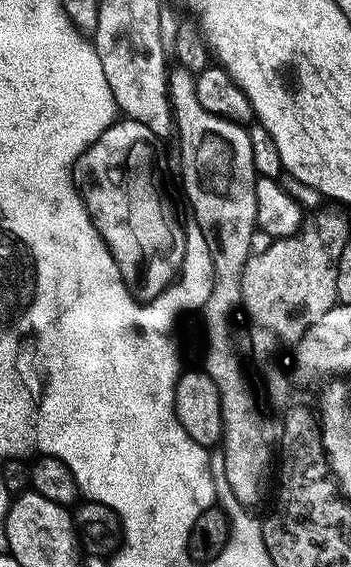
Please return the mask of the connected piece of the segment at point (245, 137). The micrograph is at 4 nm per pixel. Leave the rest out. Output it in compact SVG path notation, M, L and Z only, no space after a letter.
M174 66L169 69L167 78L167 94L170 96L170 108L173 112L173 127L176 129L176 139L178 138L178 164L182 167L182 188L186 191L186 200L190 203L193 220L200 226L200 230L204 234L204 242L208 242L208 254L212 254L212 270L214 271L214 281L212 282L212 294L208 294L208 302L200 310L202 316L202 324L206 327L206 364L204 370L212 378L212 382L216 382L218 392L222 395L222 420L224 429L224 441L220 449L224 456L224 467L227 471L228 483L232 486L232 491L242 504L253 506L258 504L266 496L266 483L272 480L272 464L270 468L270 459L275 459L276 445L279 443L280 428L276 423L273 424L268 417L262 413L262 408L258 405L258 396L254 393L254 388L250 385L250 380L246 377L246 368L242 365L243 358L250 355L250 336L247 329L240 323L238 325L238 316L240 320L240 309L242 308L242 279L244 278L244 268L248 262L248 258L255 251L254 248L254 232L258 228L258 219L256 218L256 182L258 181L258 172L253 164L252 142L249 141L250 133L243 125L233 124L230 120L220 118L216 114L212 114L208 110L204 110L204 106L200 106L200 98L196 98L196 82L194 81L195 73L189 72L181 66Z

